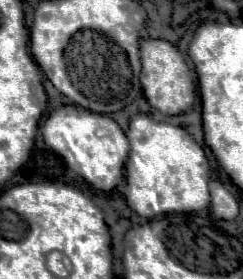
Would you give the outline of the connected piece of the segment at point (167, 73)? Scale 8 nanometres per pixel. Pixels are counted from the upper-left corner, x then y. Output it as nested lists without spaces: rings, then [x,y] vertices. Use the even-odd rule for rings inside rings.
[[[143,40],[141,42],[141,86],[151,108],[175,116],[191,110],[195,102],[195,76],[189,70],[183,54],[167,40]]]

